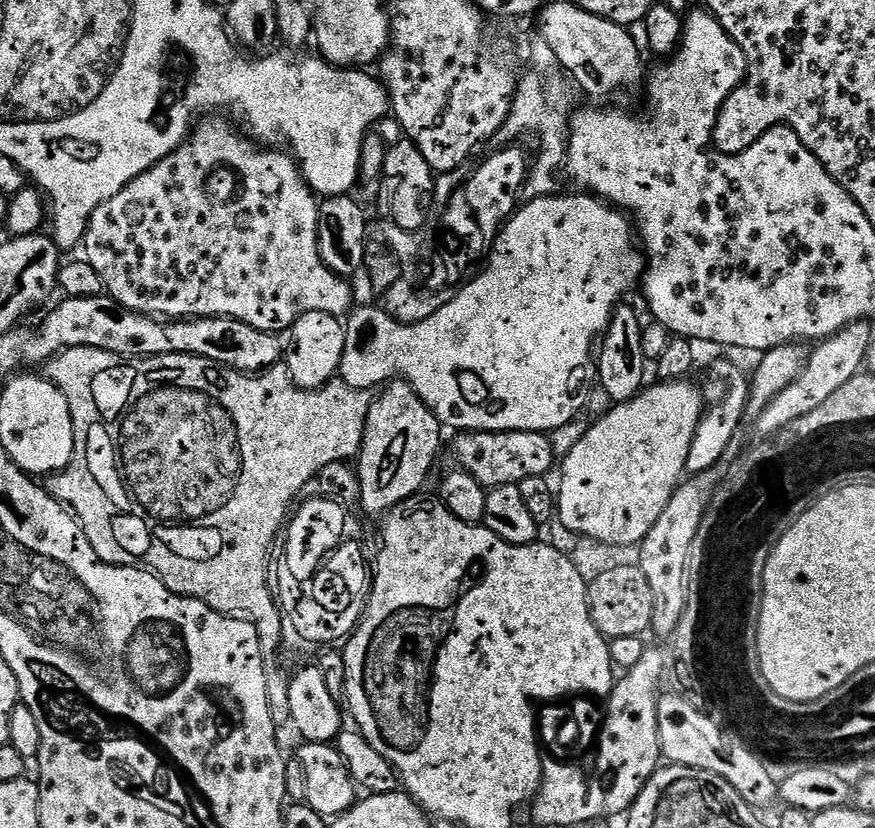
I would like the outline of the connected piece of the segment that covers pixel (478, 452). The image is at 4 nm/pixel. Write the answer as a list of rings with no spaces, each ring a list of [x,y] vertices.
[[[461,431],[456,440],[456,460],[463,471],[470,473],[486,490],[503,484],[520,484],[526,478],[548,476],[558,457],[552,449],[551,435],[543,432],[466,432]]]

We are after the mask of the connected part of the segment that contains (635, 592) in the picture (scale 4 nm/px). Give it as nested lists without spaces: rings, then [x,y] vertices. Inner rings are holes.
[[[623,566],[607,570],[606,573],[588,582],[587,586],[590,618],[596,629],[609,641],[631,636],[644,636],[651,629],[654,618],[654,593],[650,590],[650,582],[646,582],[646,574],[642,574],[639,566]]]

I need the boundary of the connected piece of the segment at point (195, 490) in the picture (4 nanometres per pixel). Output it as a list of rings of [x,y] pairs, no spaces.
[[[66,348],[60,355],[54,356],[48,361],[46,365],[46,376],[53,384],[57,384],[60,387],[62,394],[66,394],[66,402],[70,402],[70,414],[74,422],[74,454],[72,455],[72,460],[68,463],[64,471],[47,477],[46,487],[61,504],[70,509],[76,521],[84,527],[86,538],[90,538],[90,546],[94,546],[94,554],[98,554],[98,558],[108,564],[136,566],[143,562],[151,571],[156,573],[157,578],[159,578],[175,596],[189,596],[195,600],[206,602],[206,606],[210,606],[216,612],[221,612],[223,616],[233,616],[239,620],[249,620],[258,630],[258,638],[261,641],[260,645],[262,646],[262,650],[266,654],[271,653],[272,644],[268,641],[268,624],[274,623],[276,616],[278,618],[278,601],[274,595],[273,585],[270,583],[270,562],[268,566],[268,555],[272,552],[272,543],[275,542],[276,535],[278,535],[278,537],[281,535],[282,529],[285,527],[286,521],[290,516],[288,507],[291,506],[292,499],[297,499],[297,497],[300,496],[302,486],[306,486],[306,482],[310,482],[310,478],[314,478],[314,474],[318,474],[326,466],[337,462],[349,461],[359,453],[364,431],[366,430],[366,418],[368,417],[368,411],[374,399],[373,393],[362,388],[351,388],[349,384],[344,383],[344,381],[339,378],[325,384],[324,387],[319,390],[305,390],[295,384],[287,367],[284,366],[273,366],[259,374],[245,374],[236,371],[235,368],[226,368],[222,364],[215,364],[213,360],[207,360],[201,356],[191,356],[188,352],[171,352],[165,356],[129,358],[119,356],[117,352],[107,352],[105,348]]]

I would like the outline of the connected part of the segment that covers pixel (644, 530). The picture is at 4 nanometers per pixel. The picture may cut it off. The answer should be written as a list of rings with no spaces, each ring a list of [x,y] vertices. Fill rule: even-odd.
[[[687,379],[656,382],[653,388],[645,387],[633,400],[617,403],[597,424],[596,421],[589,423],[574,450],[562,457],[559,465],[558,520],[570,531],[577,532],[577,537],[638,546],[646,534],[650,534],[650,526],[658,522],[662,510],[666,510],[666,502],[670,502],[685,479],[690,442],[706,407],[705,393],[700,393],[688,383],[692,382]]]

